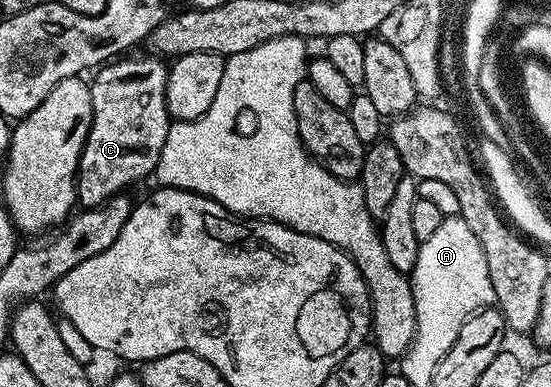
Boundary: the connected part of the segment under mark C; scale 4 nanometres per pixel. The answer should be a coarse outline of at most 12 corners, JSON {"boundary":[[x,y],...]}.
{"boundary":[[115,58],[89,80],[78,162],[83,208],[158,165],[168,67]]}

